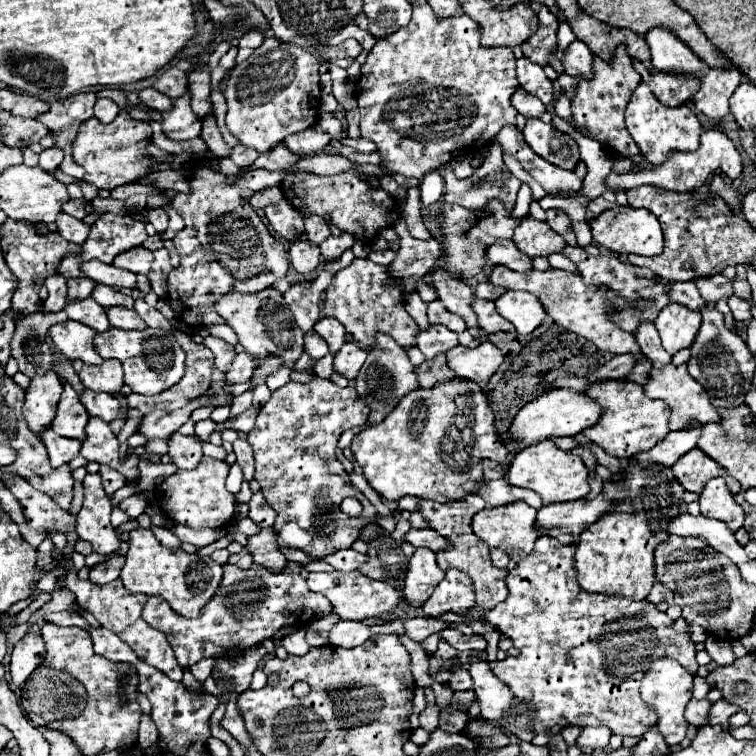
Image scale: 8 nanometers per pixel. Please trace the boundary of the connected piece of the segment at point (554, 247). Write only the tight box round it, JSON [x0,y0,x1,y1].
[513,217,565,257]

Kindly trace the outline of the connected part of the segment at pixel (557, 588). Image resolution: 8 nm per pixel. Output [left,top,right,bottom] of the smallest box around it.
[487,535,697,735]

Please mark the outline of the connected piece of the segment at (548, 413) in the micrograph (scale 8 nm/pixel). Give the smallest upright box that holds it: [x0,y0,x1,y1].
[509,389,601,447]

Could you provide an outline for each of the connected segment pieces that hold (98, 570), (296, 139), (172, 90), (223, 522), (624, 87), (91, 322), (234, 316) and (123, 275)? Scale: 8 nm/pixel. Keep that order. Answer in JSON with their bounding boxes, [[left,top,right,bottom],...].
[[89,555,123,583],[285,125,331,157],[153,67,189,97],[159,457,235,529],[571,47,641,157],[63,299,109,331],[213,287,303,367],[81,261,137,287]]

